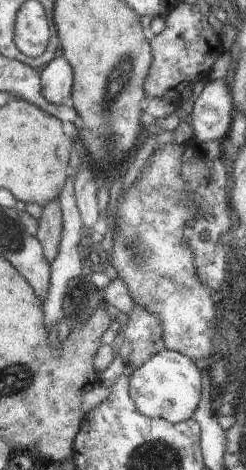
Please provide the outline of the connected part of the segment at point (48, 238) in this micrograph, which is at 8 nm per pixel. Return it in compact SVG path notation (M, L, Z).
M58 201L48 202L37 219L36 239L41 243L44 257L51 264L58 255L63 219Z

